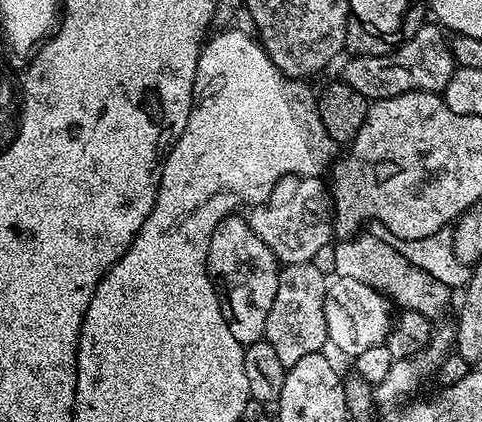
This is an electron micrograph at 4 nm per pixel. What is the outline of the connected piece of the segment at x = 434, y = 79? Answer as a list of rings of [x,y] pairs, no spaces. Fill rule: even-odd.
[[[439,24],[424,25],[416,29],[400,46],[373,57],[349,56],[344,65],[342,80],[361,93],[369,103],[390,99],[394,95],[422,91],[440,93],[452,78],[458,66],[449,49],[449,38]]]

